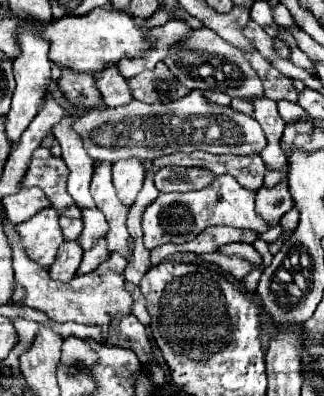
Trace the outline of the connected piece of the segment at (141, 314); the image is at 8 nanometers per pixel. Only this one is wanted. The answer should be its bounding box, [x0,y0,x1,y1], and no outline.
[125,283,149,331]

